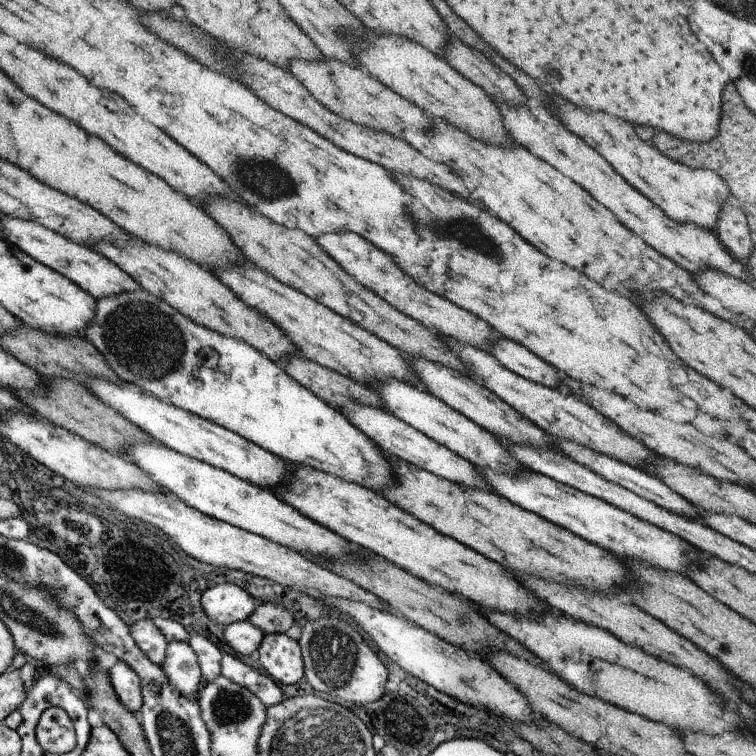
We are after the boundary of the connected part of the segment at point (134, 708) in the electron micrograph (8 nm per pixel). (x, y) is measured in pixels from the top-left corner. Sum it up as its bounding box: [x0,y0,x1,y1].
[109,661,144,715]

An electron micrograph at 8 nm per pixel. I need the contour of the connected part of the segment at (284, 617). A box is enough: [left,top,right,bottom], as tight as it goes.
[249,603,295,635]

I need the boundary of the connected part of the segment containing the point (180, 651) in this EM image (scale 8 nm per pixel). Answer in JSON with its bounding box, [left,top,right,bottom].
[162,641,202,698]

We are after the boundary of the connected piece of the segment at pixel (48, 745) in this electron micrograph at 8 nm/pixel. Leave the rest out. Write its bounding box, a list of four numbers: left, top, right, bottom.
[35,707,77,755]

